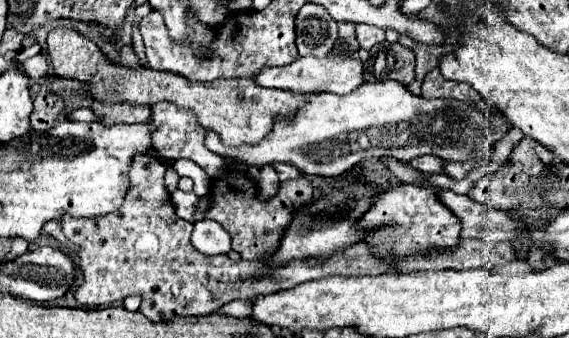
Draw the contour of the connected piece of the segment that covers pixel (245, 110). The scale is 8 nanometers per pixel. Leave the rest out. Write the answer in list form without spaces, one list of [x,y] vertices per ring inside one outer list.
[[[57,27],[47,35],[47,57],[51,59],[53,73],[59,79],[75,79],[89,83],[87,97],[101,103],[129,103],[129,105],[155,105],[159,101],[171,101],[179,107],[193,109],[199,123],[205,129],[215,129],[225,145],[259,143],[269,131],[275,117],[293,113],[305,101],[303,93],[295,95],[281,89],[257,87],[251,79],[215,79],[211,83],[193,83],[177,73],[155,71],[151,67],[129,69],[113,65],[99,51],[93,41],[87,41],[81,33],[65,27]]]

